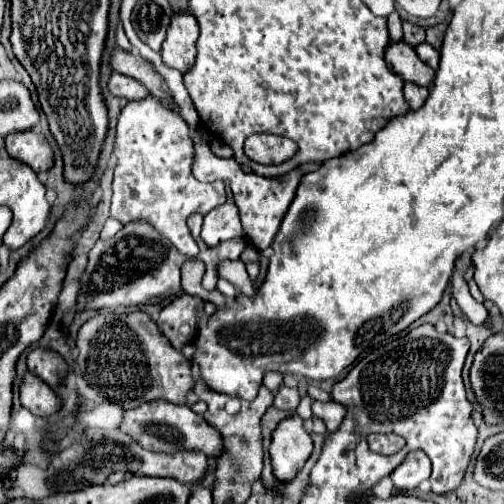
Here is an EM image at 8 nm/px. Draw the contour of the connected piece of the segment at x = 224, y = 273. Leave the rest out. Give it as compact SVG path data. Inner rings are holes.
M223 260L217 264L217 274L219 278L225 278L229 280L241 294L247 294L247 296L255 296L255 288L253 288L253 282L249 280L247 276L247 270L245 270L245 264L241 260Z

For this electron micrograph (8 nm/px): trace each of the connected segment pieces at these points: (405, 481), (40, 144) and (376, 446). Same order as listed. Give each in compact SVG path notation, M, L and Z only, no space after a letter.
M417 450L417 452L411 452L401 466L395 468L395 472L391 474L391 480L399 490L413 490L423 480L429 480L429 476L431 476L431 462L425 456L425 452Z
M39 130L13 132L5 136L5 150L11 158L17 158L29 164L37 174L51 170L55 164L53 148Z
M369 434L367 442L377 454L395 454L405 446L405 440L397 434Z

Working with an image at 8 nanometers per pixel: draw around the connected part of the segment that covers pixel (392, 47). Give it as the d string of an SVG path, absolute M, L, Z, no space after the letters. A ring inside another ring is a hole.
M405 40L389 44L389 48L385 50L385 60L389 68L397 72L397 76L401 76L401 80L405 82L431 86L435 78L435 70L429 68L425 62L421 62L415 48Z

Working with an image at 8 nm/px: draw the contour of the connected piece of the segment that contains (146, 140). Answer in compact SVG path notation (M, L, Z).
M153 96L139 102L127 102L119 114L113 154L117 156L117 166L111 186L111 218L119 220L121 224L147 222L181 254L195 258L199 254L199 246L187 230L187 218L193 212L207 214L223 204L225 184L221 180L199 182L191 174L195 148L187 122L177 112L161 108Z

